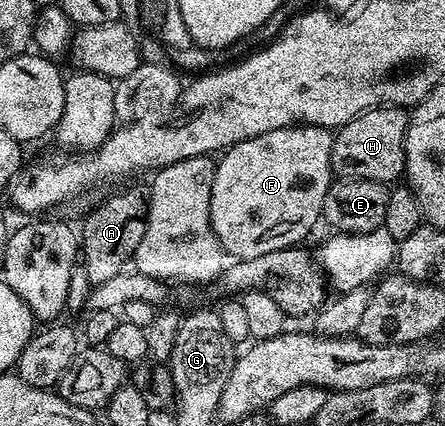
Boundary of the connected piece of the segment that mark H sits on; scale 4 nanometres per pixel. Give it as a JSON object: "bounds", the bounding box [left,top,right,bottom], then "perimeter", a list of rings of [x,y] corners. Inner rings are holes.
{"bounds":[331,106,408,184],"perimeter":[[[376,106],[374,110],[367,110],[338,127],[333,134],[335,143],[331,149],[332,171],[340,179],[360,178],[384,184],[402,179],[407,165],[405,136],[408,117],[406,109],[397,106]]]}

